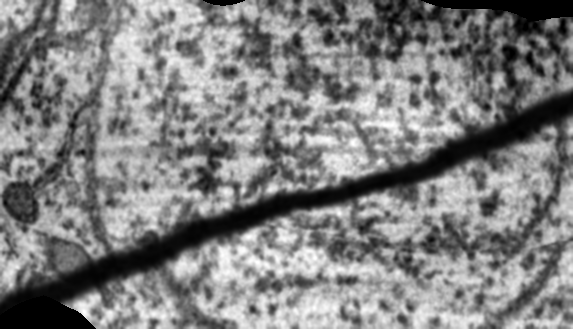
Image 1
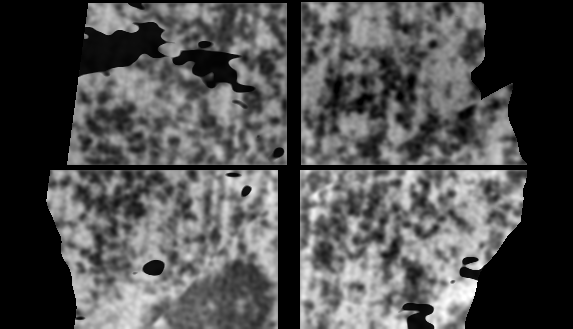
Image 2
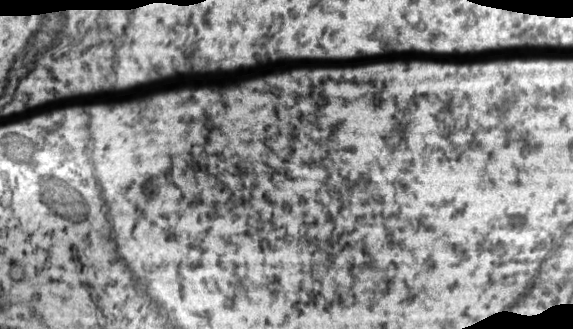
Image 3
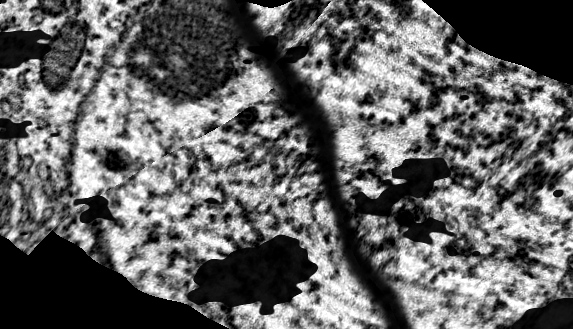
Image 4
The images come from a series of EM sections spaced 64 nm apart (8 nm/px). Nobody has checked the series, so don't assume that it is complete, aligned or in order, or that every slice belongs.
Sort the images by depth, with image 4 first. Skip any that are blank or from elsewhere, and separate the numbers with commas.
4, 2, 3, 1

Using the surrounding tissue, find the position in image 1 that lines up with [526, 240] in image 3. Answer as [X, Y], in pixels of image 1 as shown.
[499, 227]

